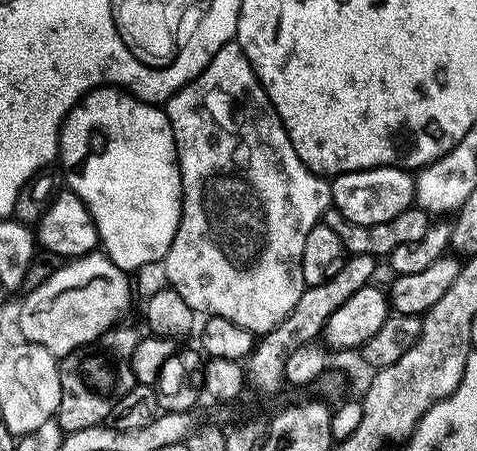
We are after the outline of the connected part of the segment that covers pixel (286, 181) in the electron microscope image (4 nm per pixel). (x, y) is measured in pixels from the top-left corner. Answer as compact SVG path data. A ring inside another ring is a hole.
M235 40L219 48L219 52L215 52L211 64L207 64L204 72L195 76L195 80L191 80L186 86L179 87L169 97L168 102L164 103L163 109L173 129L177 167L181 179L181 219L175 232L175 240L171 240L171 248L163 260L165 278L169 281L166 283L175 292L179 292L179 296L183 296L183 300L187 300L187 304L198 315L231 320L239 324L239 328L247 328L255 336L271 332L279 324L283 324L283 320L287 320L291 308L299 304L299 296L303 296L305 291L306 285L301 267L303 243L307 241L307 232L318 226L324 219L326 210L330 209L329 182L322 175L309 170L307 164L303 164L303 160L299 160L267 92L261 87L261 81L257 79L257 74L247 60L243 48Z

